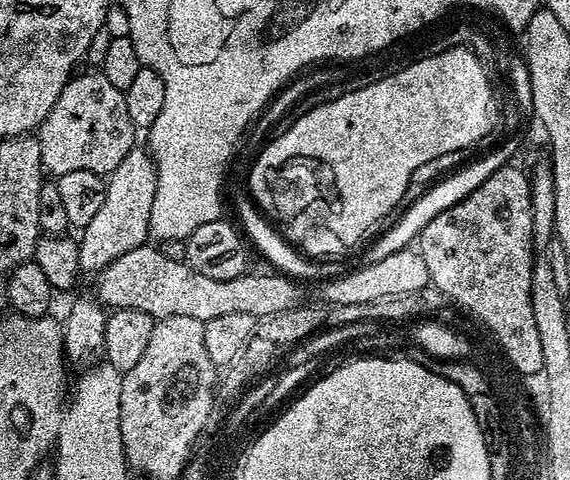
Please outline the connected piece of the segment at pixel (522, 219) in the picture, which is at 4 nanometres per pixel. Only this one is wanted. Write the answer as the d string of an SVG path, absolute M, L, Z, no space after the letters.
M508 163L495 170L464 199L435 215L420 233L419 252L427 263L432 288L445 294L452 304L454 301L462 305L465 313L480 314L480 324L485 329L496 330L493 341L504 346L509 358L518 365L519 374L537 375L541 373L543 363L531 363L531 323L527 323L527 311L521 311L523 269L527 267L527 255L535 255L531 231L531 187L526 170L516 169L514 165Z

